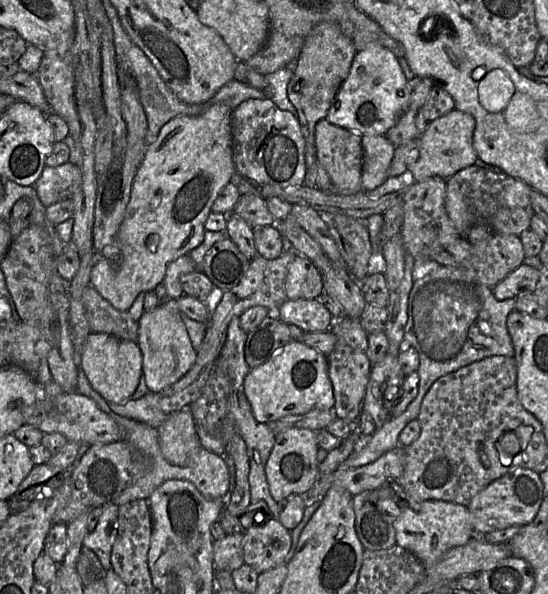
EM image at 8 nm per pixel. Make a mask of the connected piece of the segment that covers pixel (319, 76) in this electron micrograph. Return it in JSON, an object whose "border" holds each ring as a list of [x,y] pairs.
{"border":[[[322,22],[316,25],[306,37],[298,65],[287,87],[288,98],[297,111],[297,118],[305,139],[305,184],[316,188],[316,154],[315,128],[320,119],[327,116],[328,110],[347,78],[352,61],[357,53],[353,42],[345,36],[337,24]]]}

